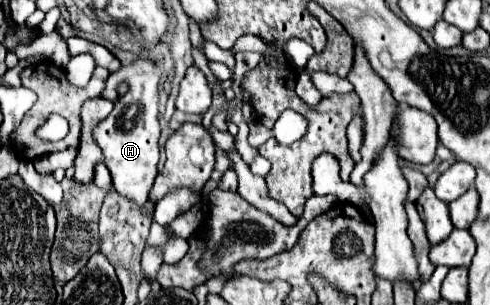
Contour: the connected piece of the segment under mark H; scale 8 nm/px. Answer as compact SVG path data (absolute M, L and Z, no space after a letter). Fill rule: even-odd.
M137 59L129 65L123 65L117 73L111 73L105 89L99 97L111 99L115 103L115 109L109 113L109 117L93 127L93 139L101 147L105 155L105 165L111 171L113 187L121 193L133 199L135 203L143 205L149 197L151 183L157 177L157 163L159 163L159 83L163 77L163 69L149 61L149 59ZM125 81L129 83L129 91L125 95L115 95L109 91L115 91L115 87Z

